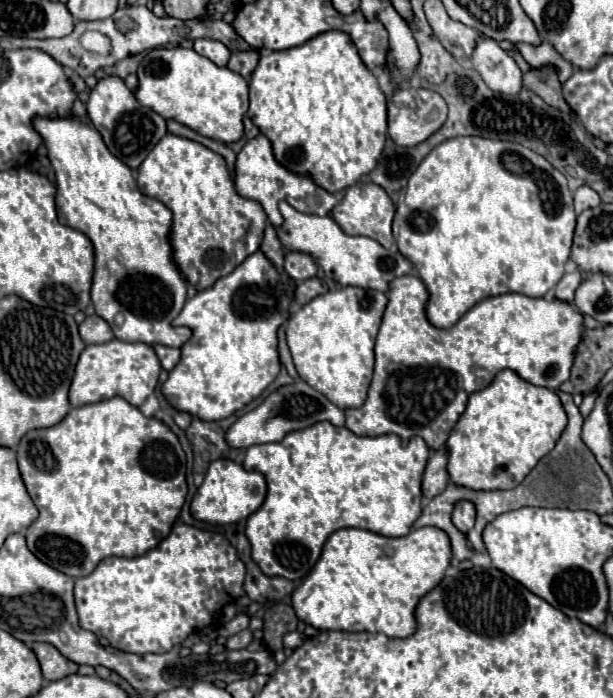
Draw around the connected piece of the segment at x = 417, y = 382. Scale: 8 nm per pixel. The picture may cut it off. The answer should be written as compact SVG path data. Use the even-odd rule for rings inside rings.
M416 273L390 283L368 399L360 409L346 409L346 427L352 433L368 437L394 433L404 441L422 437L436 451L464 413L468 397L490 385L502 369L512 369L532 385L548 389L558 389L570 377L576 345L584 337L584 317L572 303L504 293L476 303L456 327L438 329L426 317L428 295Z

